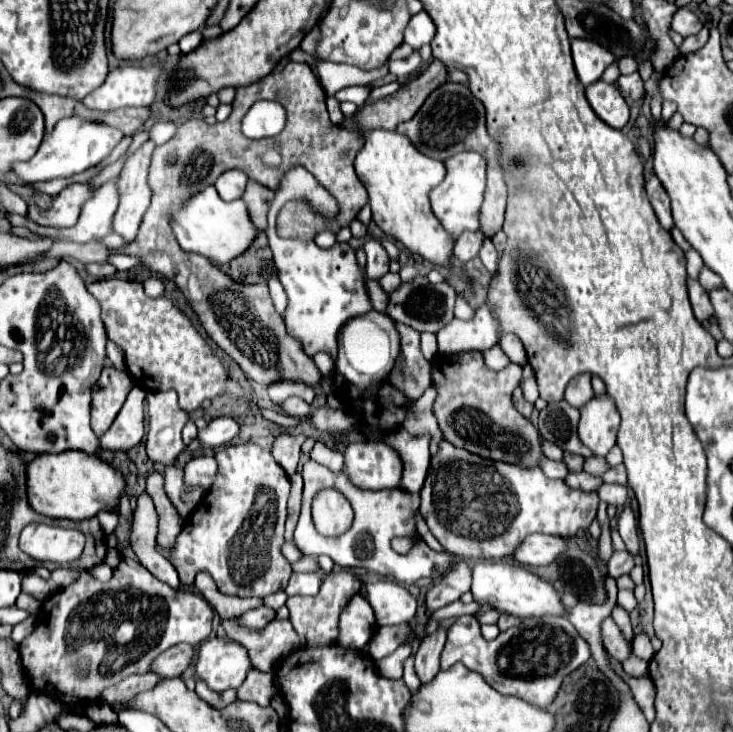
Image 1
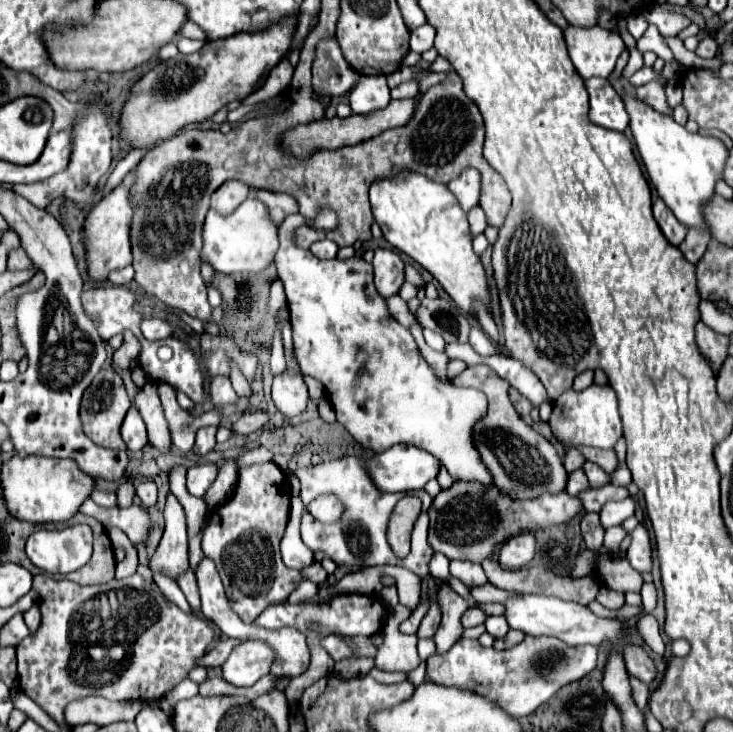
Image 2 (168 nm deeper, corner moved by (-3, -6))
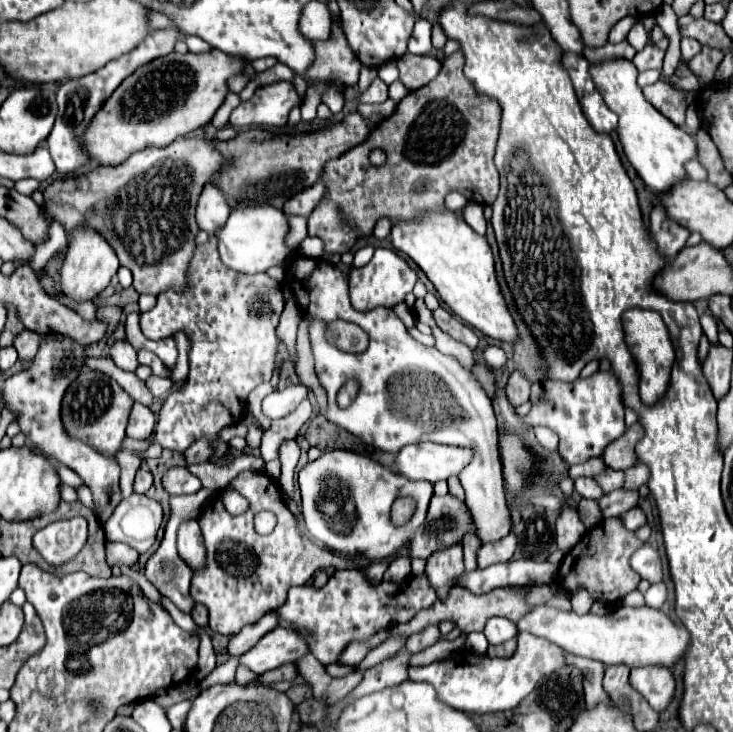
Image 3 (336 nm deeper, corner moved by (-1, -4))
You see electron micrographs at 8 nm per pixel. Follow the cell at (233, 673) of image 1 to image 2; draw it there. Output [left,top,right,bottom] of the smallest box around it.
[221,642,273,686]

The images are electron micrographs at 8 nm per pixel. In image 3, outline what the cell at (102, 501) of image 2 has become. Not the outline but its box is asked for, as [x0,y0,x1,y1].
[57,465,84,489]

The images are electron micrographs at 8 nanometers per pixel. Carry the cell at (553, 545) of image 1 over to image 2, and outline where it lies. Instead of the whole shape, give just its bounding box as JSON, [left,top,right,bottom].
[499,534,537,570]

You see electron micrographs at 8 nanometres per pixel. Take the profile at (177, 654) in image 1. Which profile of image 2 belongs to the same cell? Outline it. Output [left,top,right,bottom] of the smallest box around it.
[197,638,239,668]

